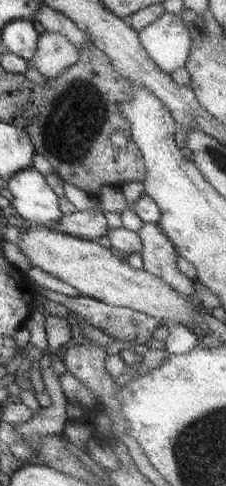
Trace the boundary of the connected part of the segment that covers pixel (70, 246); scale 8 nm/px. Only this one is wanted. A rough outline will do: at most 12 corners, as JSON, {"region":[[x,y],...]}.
{"region":[[34,226],[30,266],[167,327],[203,312],[96,240]]}

